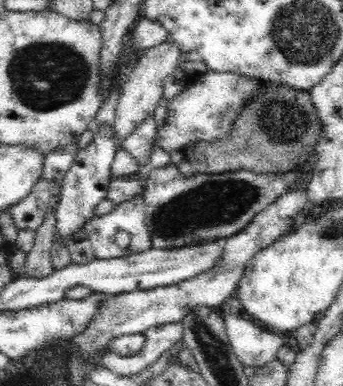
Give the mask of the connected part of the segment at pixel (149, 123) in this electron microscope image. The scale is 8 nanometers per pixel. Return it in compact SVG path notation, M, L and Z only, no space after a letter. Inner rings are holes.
M154 113L139 123L137 128L119 144L120 149L132 155L142 166L149 163L150 155L153 154L153 143L157 138L157 127L153 116Z

